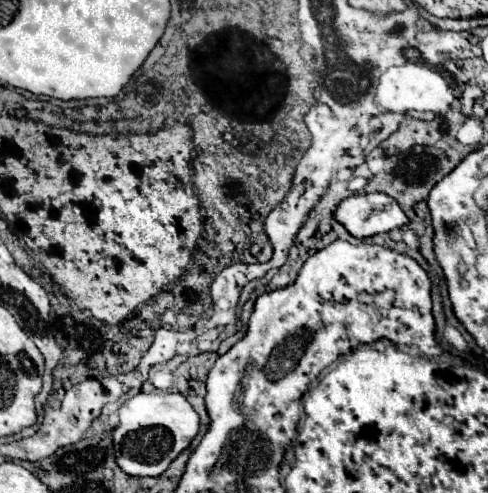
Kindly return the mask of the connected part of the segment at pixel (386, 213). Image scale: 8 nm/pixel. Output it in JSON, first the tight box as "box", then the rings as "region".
{"box":[334,194,406,238],"region":[[[358,194],[342,200],[334,212],[340,222],[354,238],[368,238],[390,232],[406,224],[406,214],[386,194]]]}

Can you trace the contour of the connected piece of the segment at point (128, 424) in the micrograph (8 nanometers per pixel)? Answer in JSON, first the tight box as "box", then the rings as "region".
{"box":[112,392,198,476],"region":[[[150,392],[136,394],[126,400],[120,410],[120,422],[112,432],[116,464],[130,476],[160,476],[168,464],[194,440],[198,434],[198,414],[182,394]]]}

